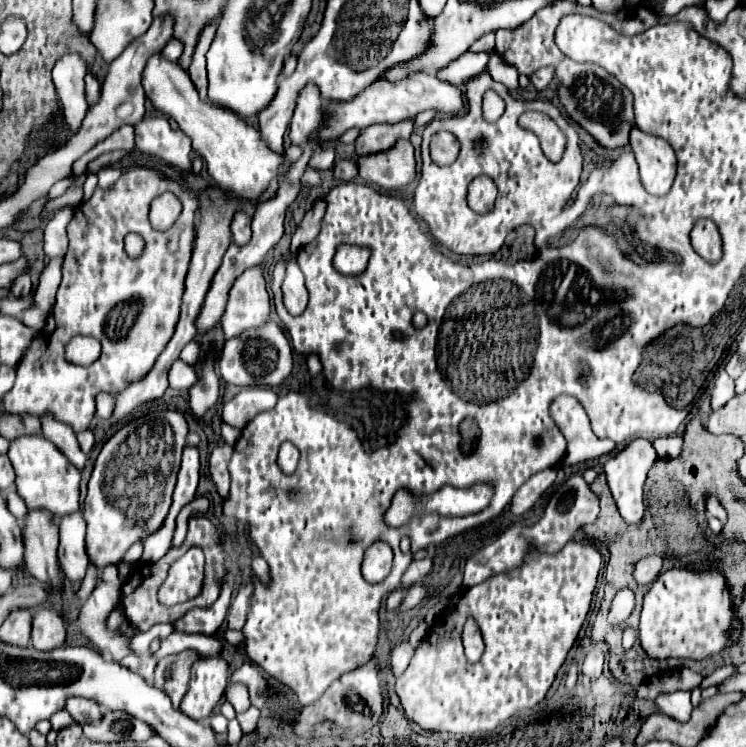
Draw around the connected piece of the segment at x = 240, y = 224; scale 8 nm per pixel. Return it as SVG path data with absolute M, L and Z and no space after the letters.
M236 212L236 214L234 214L232 226L230 226L230 228L232 228L232 240L234 240L234 244L238 244L238 246L248 244L250 236L252 236L250 222L252 222L252 218L246 216L244 212Z

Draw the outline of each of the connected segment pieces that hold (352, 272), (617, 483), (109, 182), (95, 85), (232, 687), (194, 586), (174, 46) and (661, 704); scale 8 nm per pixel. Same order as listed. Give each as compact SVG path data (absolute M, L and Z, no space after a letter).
M342 244L337 247L333 258L335 269L344 276L356 276L366 270L371 250L357 245Z
M634 438L620 454L616 454L614 458L610 458L606 464L604 464L604 474L606 474L606 480L608 480L608 486L610 486L610 492L616 500L616 506L622 514L622 518L626 518L628 524L636 524L644 518L644 512L646 512L646 504L644 504L644 482L648 478L648 472L650 468L654 466L656 462L656 450L652 448L652 444L644 438Z
M112 166L102 168L102 170L98 172L98 188L110 190L110 188L116 184L116 180L118 180L120 176L122 176L122 172Z
M86 74L86 98L88 98L88 104L96 104L98 102L98 96L100 96L100 82L96 80L94 74Z
M228 682L224 696L226 696L228 702L232 702L232 706L234 706L236 712L244 712L244 710L250 708L248 690L246 690L246 686L240 684L240 682Z
M192 546L182 558L178 558L170 570L168 578L158 588L158 600L164 606L174 606L192 600L200 594L204 580L204 558L198 546Z
M170 40L162 50L162 58L172 62L178 62L178 54L182 54L182 42L176 42L176 40Z
M664 692L656 696L656 708L662 714L674 716L676 720L688 720L690 712L692 712L692 704L690 704L690 692Z

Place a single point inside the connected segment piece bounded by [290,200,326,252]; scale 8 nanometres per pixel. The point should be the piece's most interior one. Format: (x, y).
(308, 229)

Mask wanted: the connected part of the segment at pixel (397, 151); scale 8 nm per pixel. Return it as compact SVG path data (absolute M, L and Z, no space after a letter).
M400 140L394 148L390 148L390 152L368 156L366 160L362 160L358 176L364 182L378 184L386 190L408 186L416 178L414 146L408 140Z

